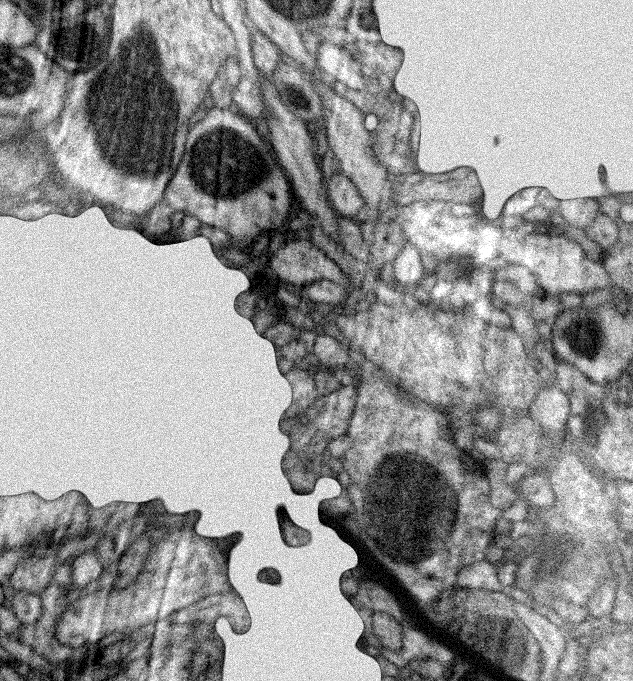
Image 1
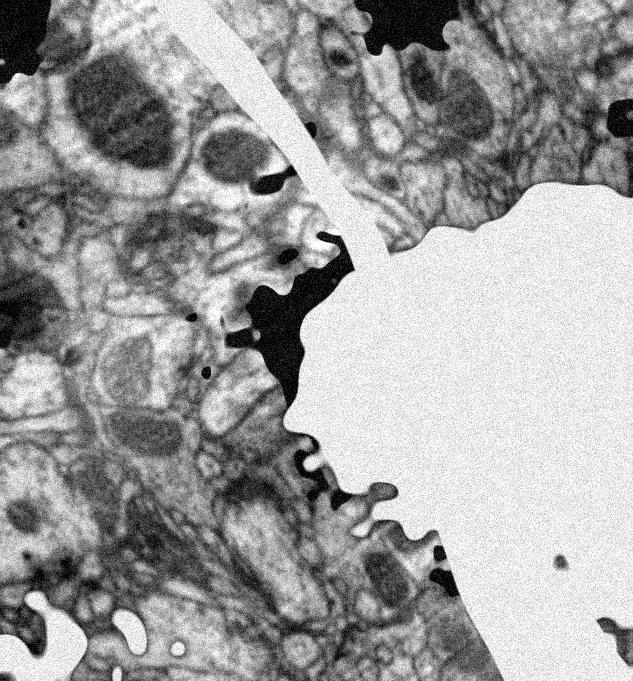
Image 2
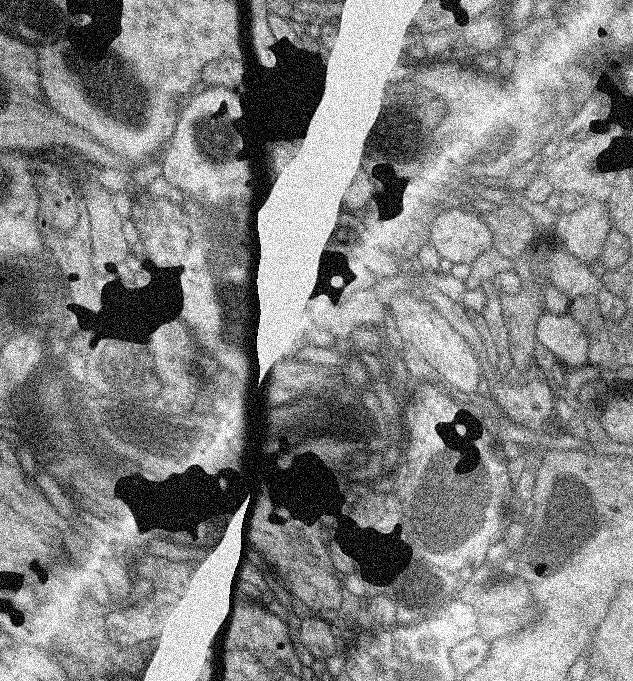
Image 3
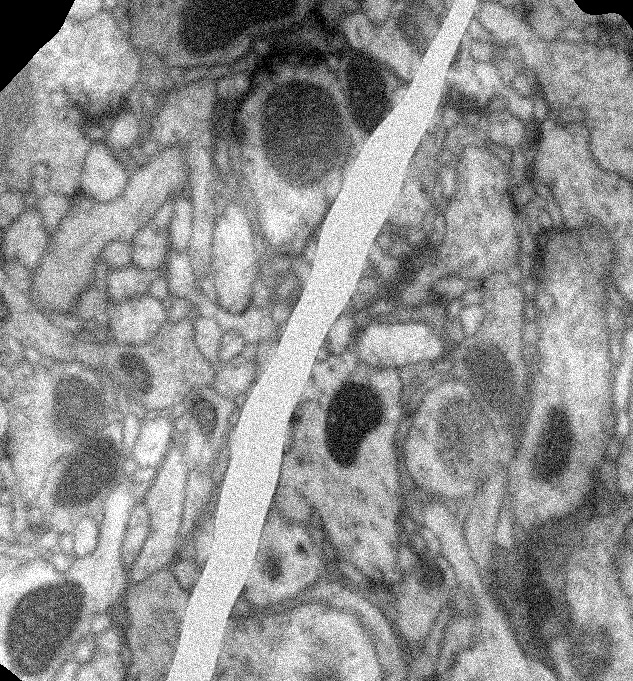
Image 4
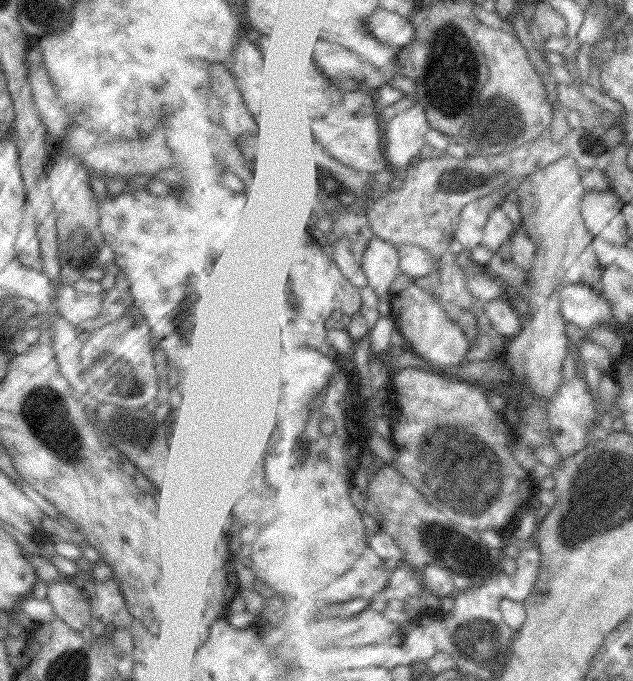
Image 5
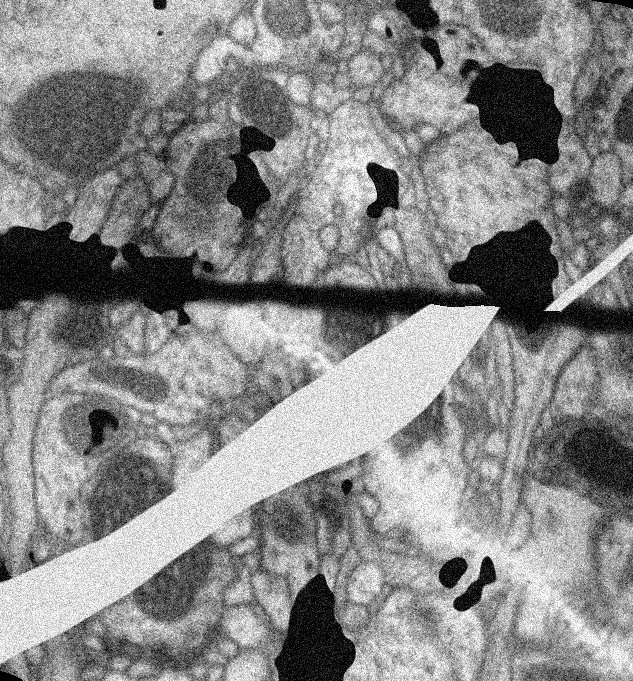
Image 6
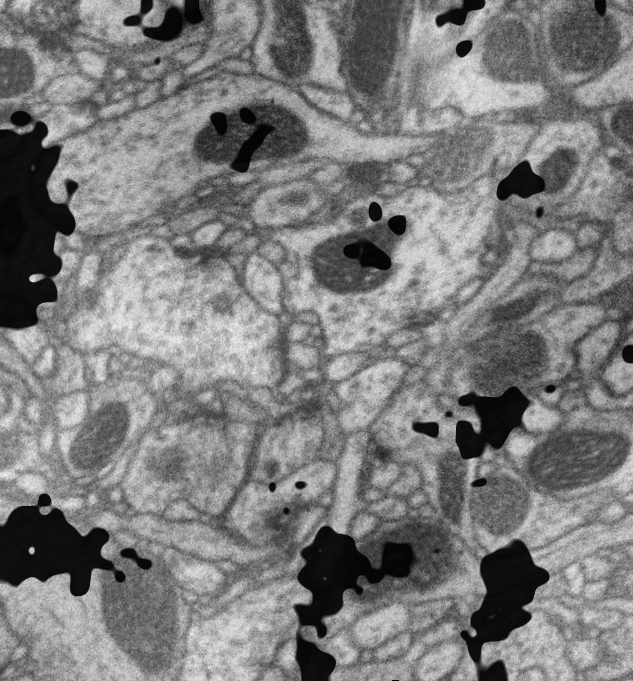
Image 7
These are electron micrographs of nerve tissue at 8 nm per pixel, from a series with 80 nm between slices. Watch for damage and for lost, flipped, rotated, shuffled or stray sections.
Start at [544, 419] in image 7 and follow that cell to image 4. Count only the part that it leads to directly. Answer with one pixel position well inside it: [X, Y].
[150, 444]

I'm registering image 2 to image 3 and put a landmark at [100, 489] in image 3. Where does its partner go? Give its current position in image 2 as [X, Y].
[110, 496]

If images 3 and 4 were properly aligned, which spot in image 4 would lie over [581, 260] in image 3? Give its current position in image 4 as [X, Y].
[37, 223]

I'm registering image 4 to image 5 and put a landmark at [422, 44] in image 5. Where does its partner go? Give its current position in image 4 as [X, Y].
[83, 514]

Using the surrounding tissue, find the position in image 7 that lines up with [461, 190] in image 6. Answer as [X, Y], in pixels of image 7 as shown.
[126, 192]

